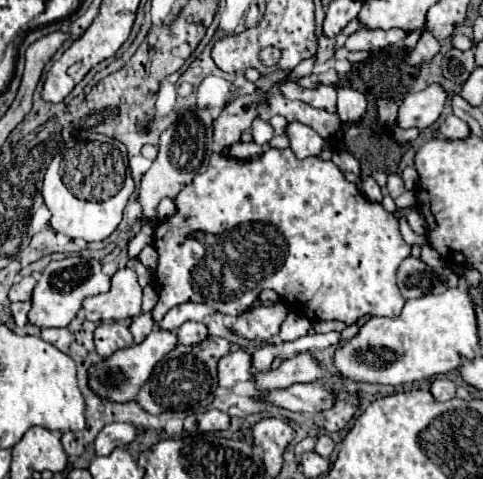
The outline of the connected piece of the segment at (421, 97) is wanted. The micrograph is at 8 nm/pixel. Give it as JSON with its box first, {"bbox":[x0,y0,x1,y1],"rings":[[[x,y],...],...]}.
{"bbox":[397,83,447,129],"rings":[[[433,83],[423,91],[409,93],[403,99],[399,107],[397,123],[399,127],[405,127],[405,129],[407,127],[425,129],[439,119],[445,103],[447,103],[447,91],[439,83]]]}

